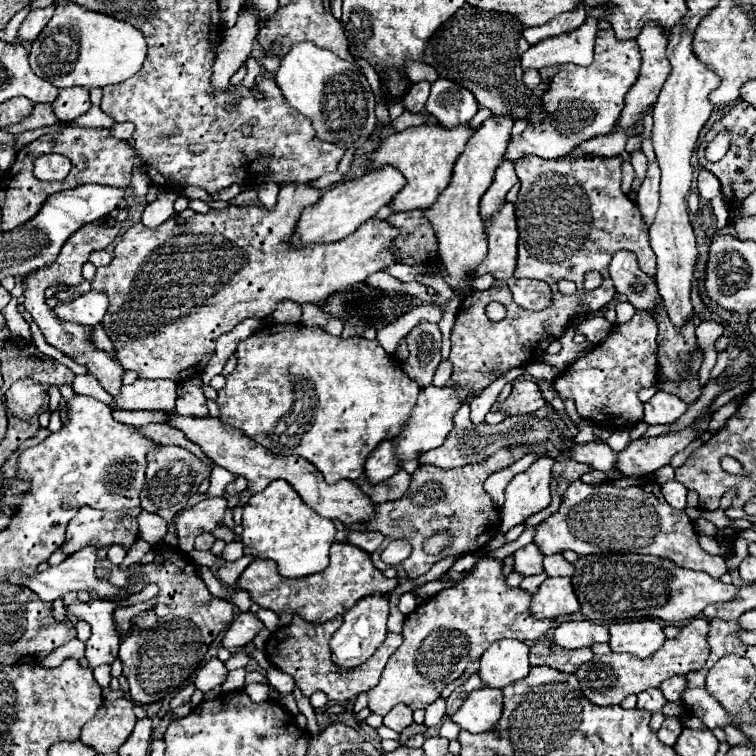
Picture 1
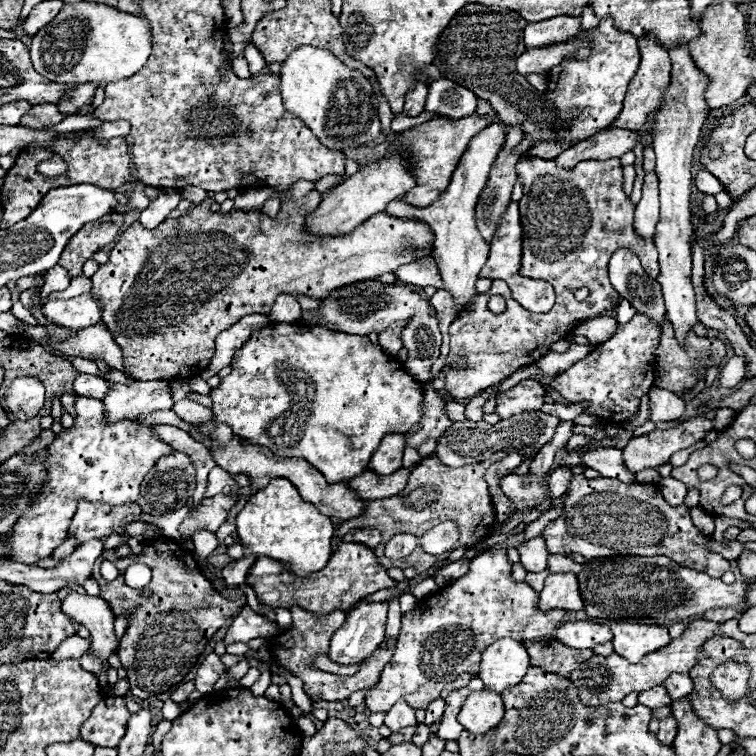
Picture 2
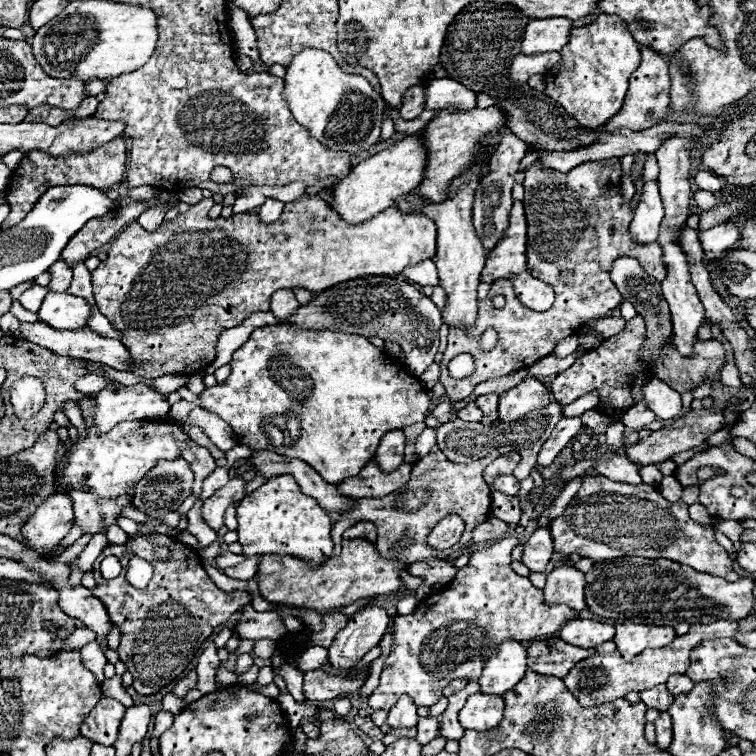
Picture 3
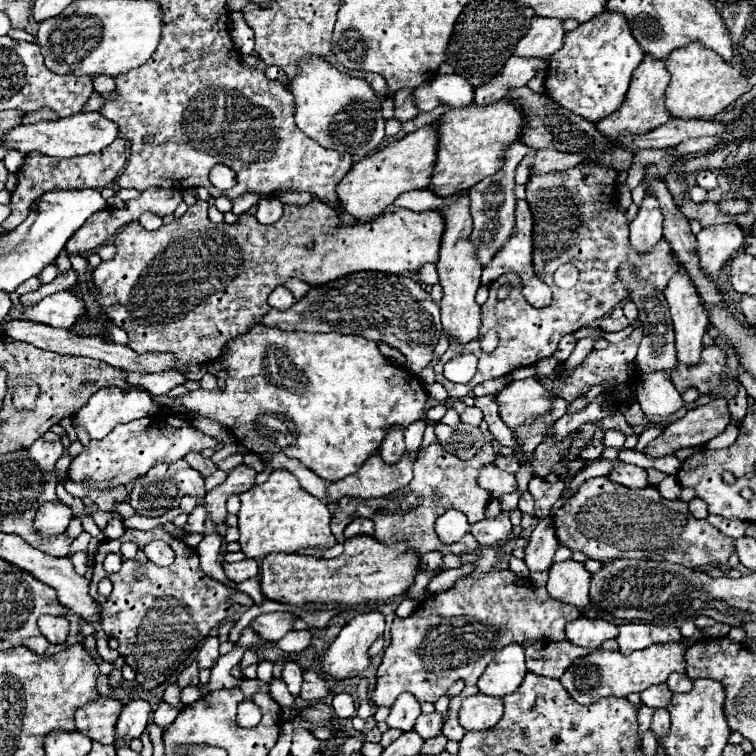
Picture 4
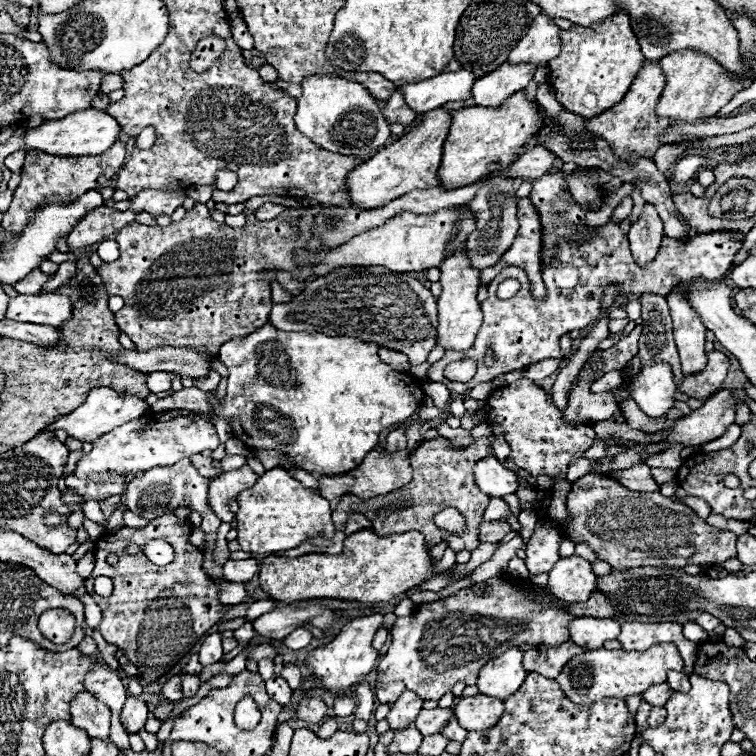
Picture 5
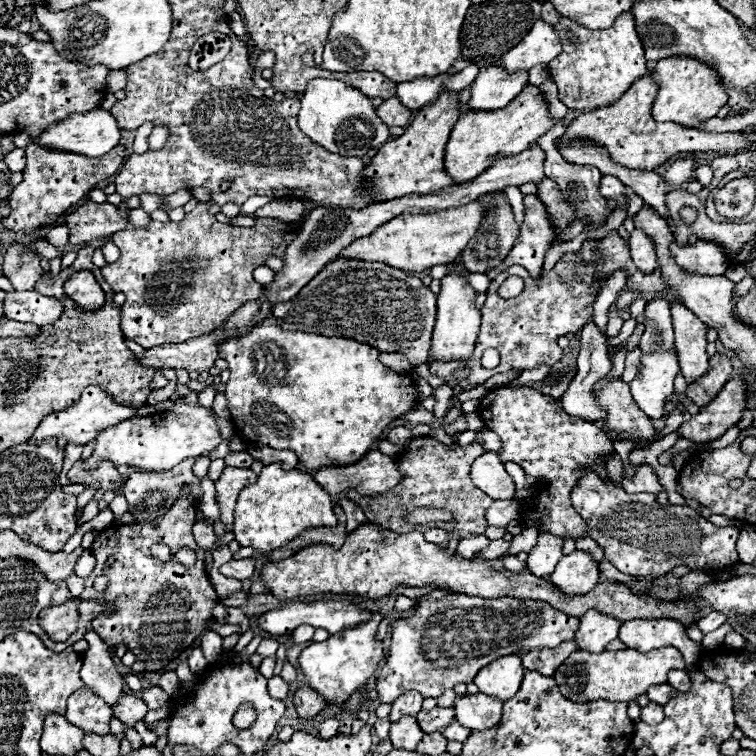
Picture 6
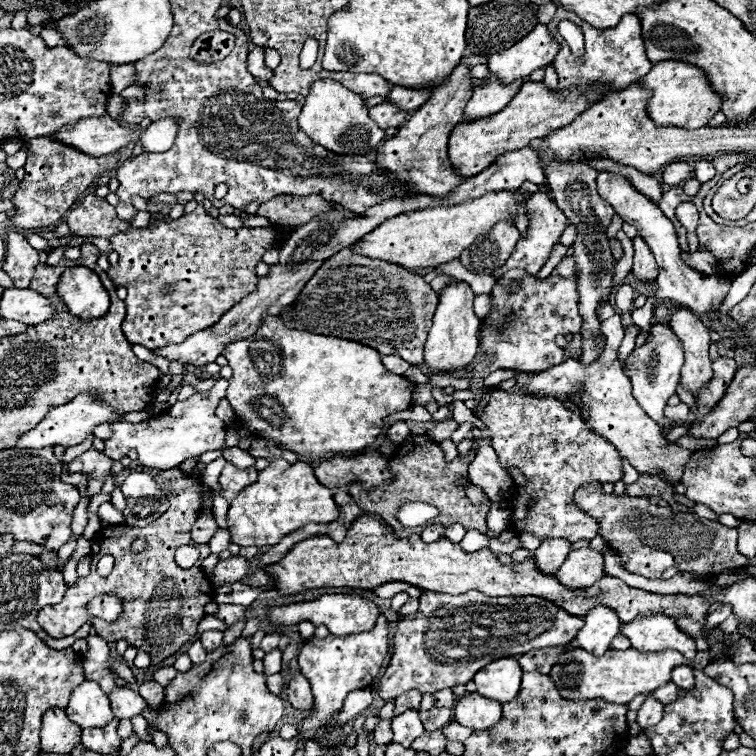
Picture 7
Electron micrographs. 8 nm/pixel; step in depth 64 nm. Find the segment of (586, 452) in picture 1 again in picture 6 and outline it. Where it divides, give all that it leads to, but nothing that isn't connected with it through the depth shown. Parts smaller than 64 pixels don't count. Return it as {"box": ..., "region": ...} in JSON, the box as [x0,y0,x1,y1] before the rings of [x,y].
{"box":[622,464,664,494],"region":[[[642,464],[636,468],[636,474],[632,480],[622,480],[622,488],[630,494],[648,492],[648,494],[660,494],[664,486],[658,482],[654,470],[648,464]]]}

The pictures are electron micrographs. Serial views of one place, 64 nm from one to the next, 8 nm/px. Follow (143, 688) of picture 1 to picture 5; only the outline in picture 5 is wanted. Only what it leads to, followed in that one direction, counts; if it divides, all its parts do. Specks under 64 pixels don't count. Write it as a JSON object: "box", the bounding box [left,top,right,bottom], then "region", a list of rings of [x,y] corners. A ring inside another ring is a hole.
{"box":[86,512,220,682],"region":[[[176,512],[164,514],[162,518],[150,520],[144,528],[122,528],[116,534],[102,534],[94,544],[96,568],[86,580],[86,592],[102,608],[102,620],[96,630],[104,636],[108,644],[118,646],[138,666],[142,680],[152,682],[164,676],[170,666],[174,666],[190,648],[204,636],[220,618],[220,600],[218,586],[202,570],[202,550],[190,544],[192,526],[190,520],[178,520]],[[150,540],[166,540],[176,552],[176,560],[168,566],[150,564],[144,552],[126,554],[128,544],[146,546]],[[118,554],[118,564],[108,566],[106,556]],[[110,576],[114,590],[110,596],[102,598],[94,594],[94,578]],[[192,638],[192,640],[188,640]]]}

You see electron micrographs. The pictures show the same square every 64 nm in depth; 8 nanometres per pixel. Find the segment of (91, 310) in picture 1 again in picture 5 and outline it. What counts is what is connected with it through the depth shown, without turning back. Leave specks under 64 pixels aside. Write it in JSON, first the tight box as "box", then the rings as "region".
{"box":[6,294,70,326],"region":[[[18,294],[8,300],[6,310],[6,318],[10,320],[46,326],[60,326],[70,314],[70,298],[60,294]]]}

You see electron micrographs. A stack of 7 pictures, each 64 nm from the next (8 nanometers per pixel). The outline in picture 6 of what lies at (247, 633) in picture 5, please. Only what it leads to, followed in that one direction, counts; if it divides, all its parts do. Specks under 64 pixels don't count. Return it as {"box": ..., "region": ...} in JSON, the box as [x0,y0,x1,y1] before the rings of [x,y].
{"box":[225,607,250,634],"region":[[[228,607],[225,621],[228,624],[240,624],[239,634],[244,633],[250,627],[249,618],[243,613],[240,607]]]}

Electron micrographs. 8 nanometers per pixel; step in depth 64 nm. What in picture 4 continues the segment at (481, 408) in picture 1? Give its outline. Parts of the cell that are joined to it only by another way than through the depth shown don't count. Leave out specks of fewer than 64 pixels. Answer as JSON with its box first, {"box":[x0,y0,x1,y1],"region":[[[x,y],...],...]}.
{"box":[460,406,482,426],"region":[[[474,406],[474,408],[466,408],[462,414],[460,414],[460,420],[464,424],[470,424],[470,426],[478,426],[482,422],[482,412]]]}

